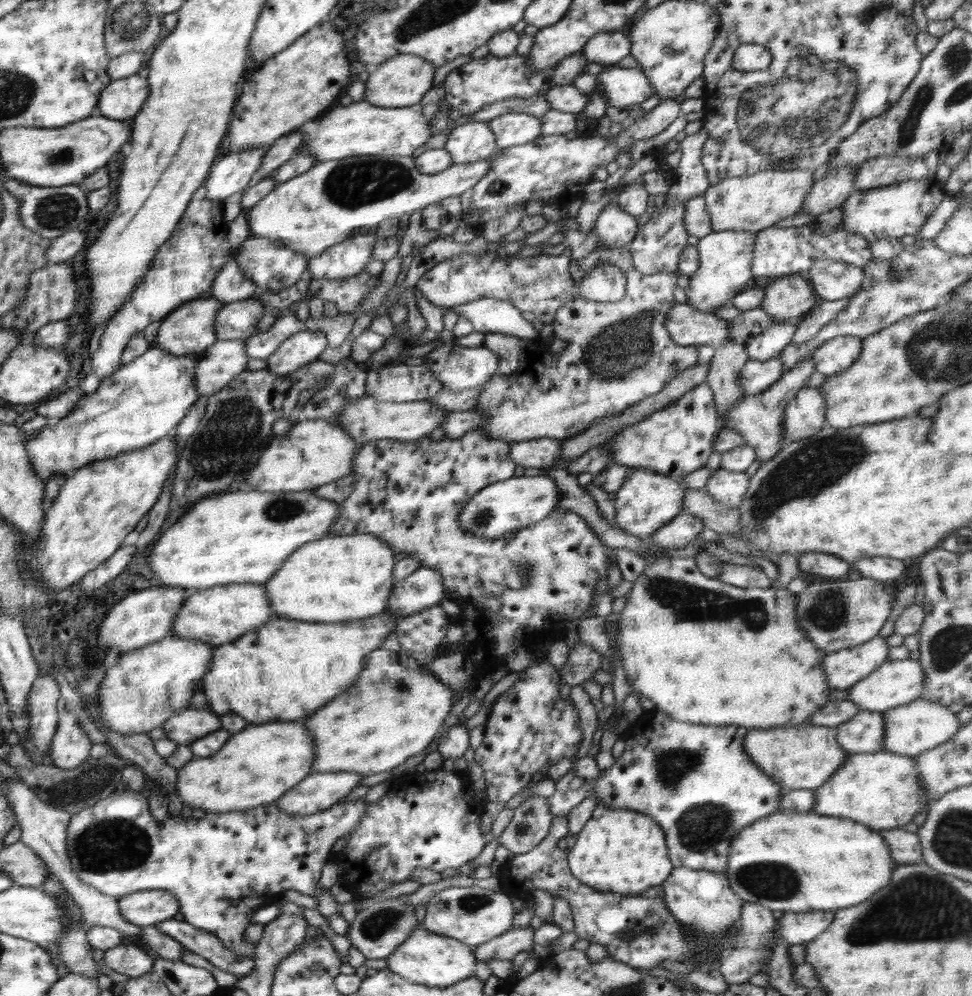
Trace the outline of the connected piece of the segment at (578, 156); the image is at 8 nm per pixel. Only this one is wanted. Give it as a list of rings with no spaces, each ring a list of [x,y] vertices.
[[[663,99],[655,108],[644,115],[626,130],[622,129],[616,137],[609,135],[585,135],[567,139],[566,135],[542,135],[532,142],[514,147],[496,149],[486,159],[492,161],[492,170],[482,176],[477,184],[460,195],[464,214],[480,214],[482,222],[498,218],[506,212],[516,210],[519,205],[527,204],[530,198],[545,200],[556,186],[570,186],[576,182],[586,182],[600,166],[608,166],[622,152],[630,153],[632,146],[640,140],[650,140],[664,132],[678,116],[681,116],[680,103],[674,99]]]

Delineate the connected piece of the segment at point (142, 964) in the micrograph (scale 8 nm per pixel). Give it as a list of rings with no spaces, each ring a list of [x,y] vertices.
[[[118,946],[104,953],[104,962],[108,968],[130,977],[139,977],[150,973],[157,957],[140,946]]]

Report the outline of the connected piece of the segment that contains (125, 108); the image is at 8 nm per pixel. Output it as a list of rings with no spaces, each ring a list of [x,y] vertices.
[[[137,72],[123,79],[112,80],[101,92],[96,114],[114,120],[133,118],[141,111],[148,94],[148,79]]]

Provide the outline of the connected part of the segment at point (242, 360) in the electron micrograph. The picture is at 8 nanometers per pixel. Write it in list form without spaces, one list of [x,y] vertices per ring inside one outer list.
[[[216,340],[198,356],[194,370],[199,397],[216,394],[240,372],[246,371],[250,357],[246,355],[246,340]]]

